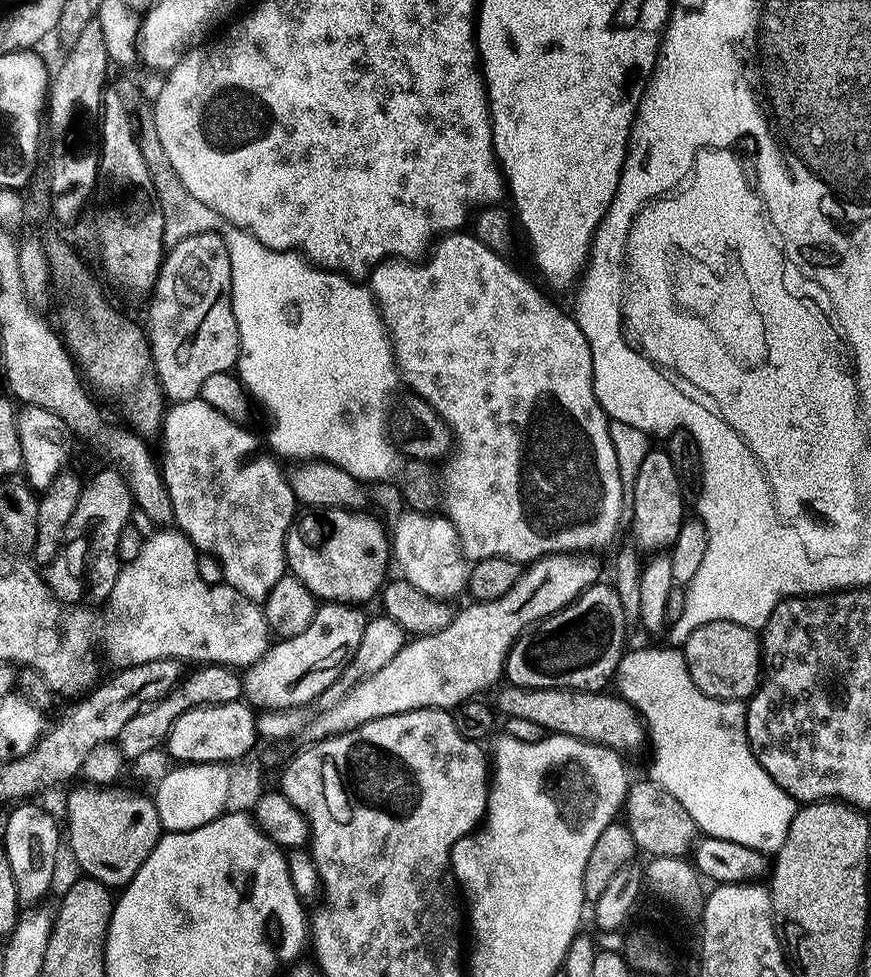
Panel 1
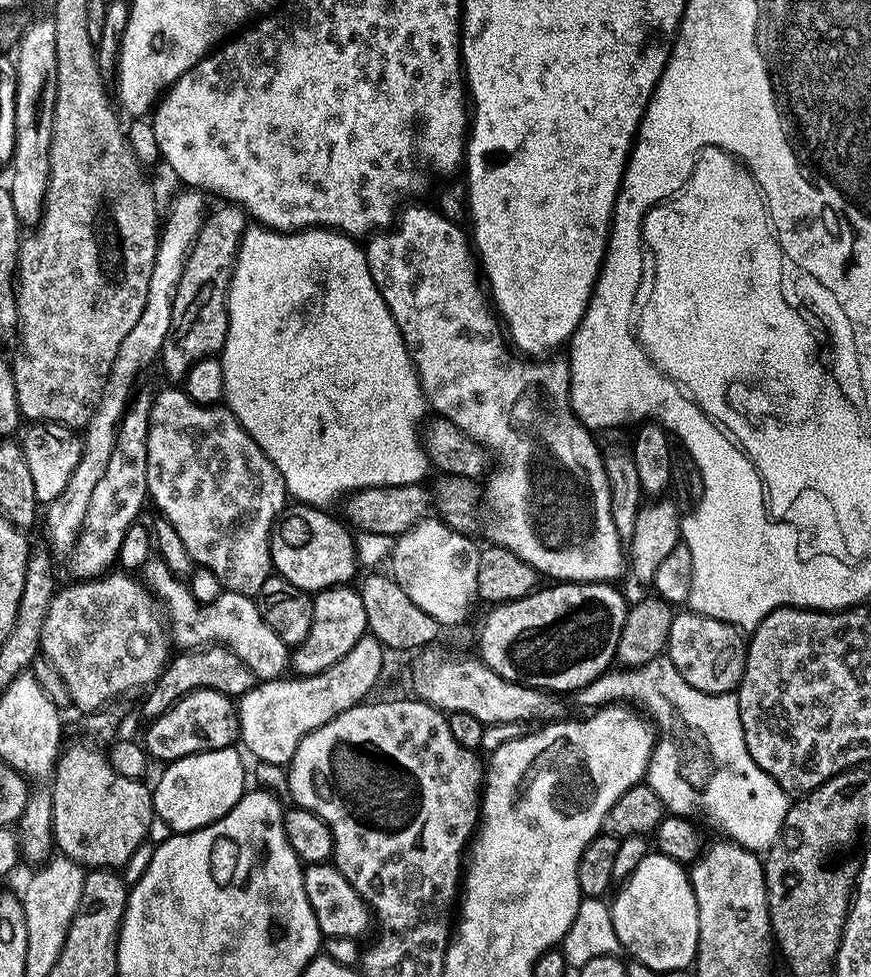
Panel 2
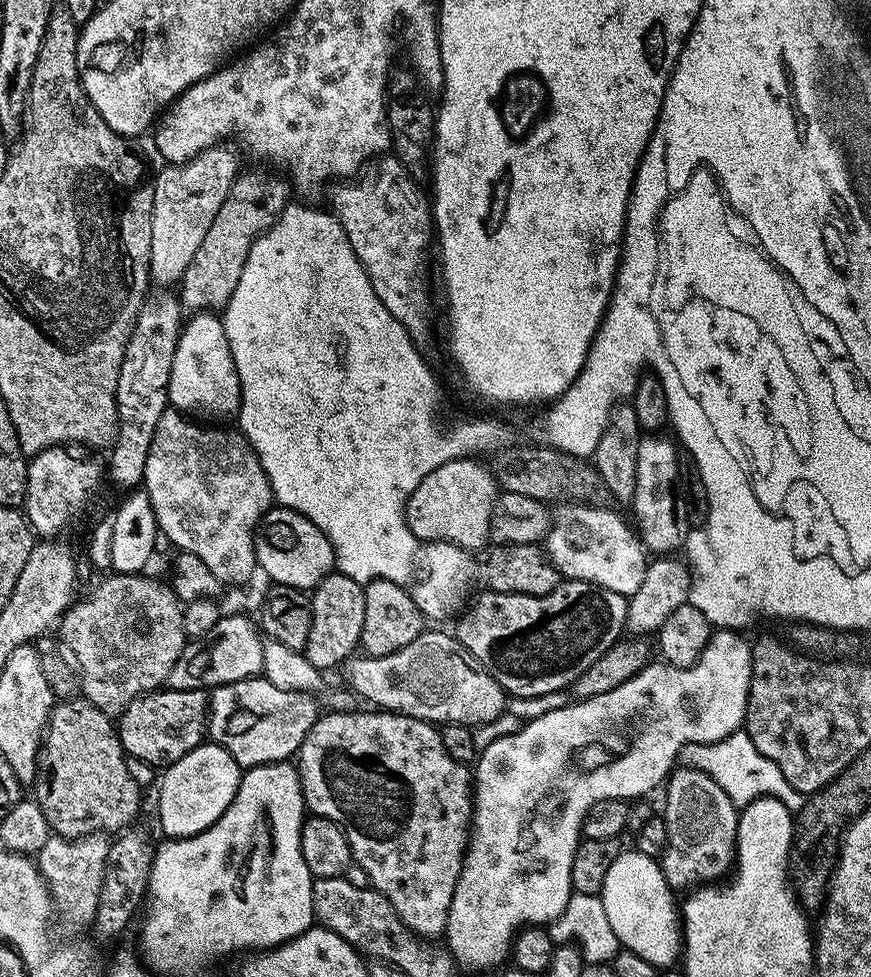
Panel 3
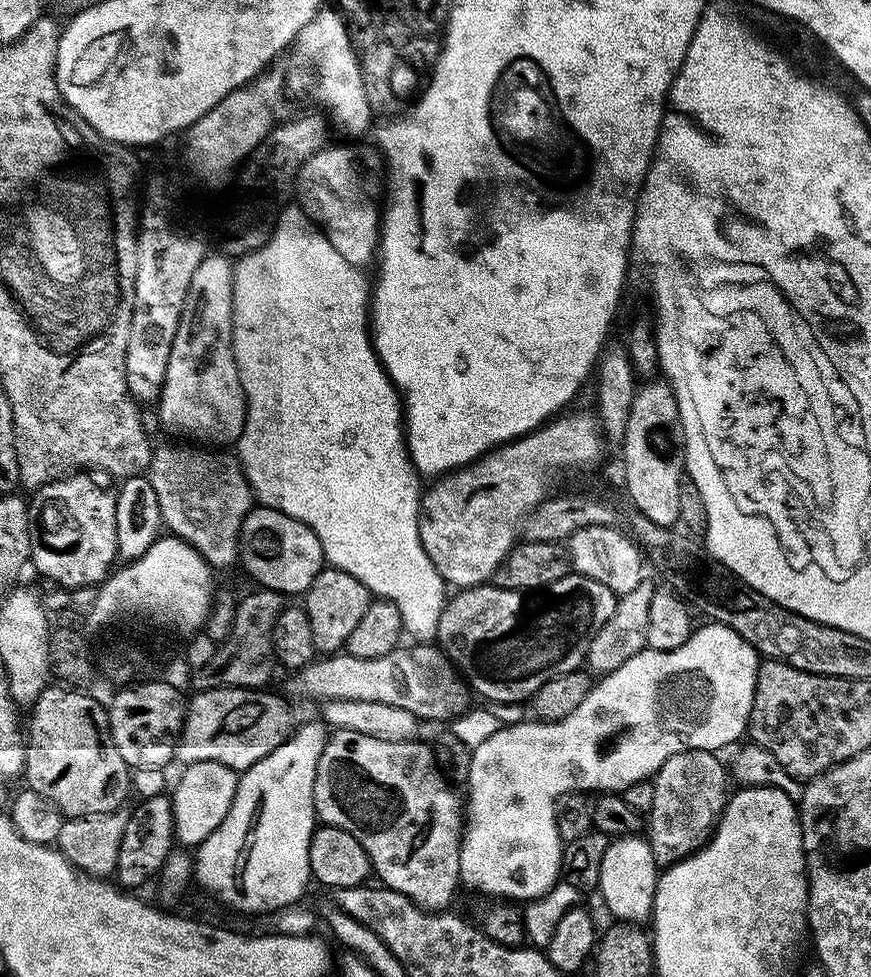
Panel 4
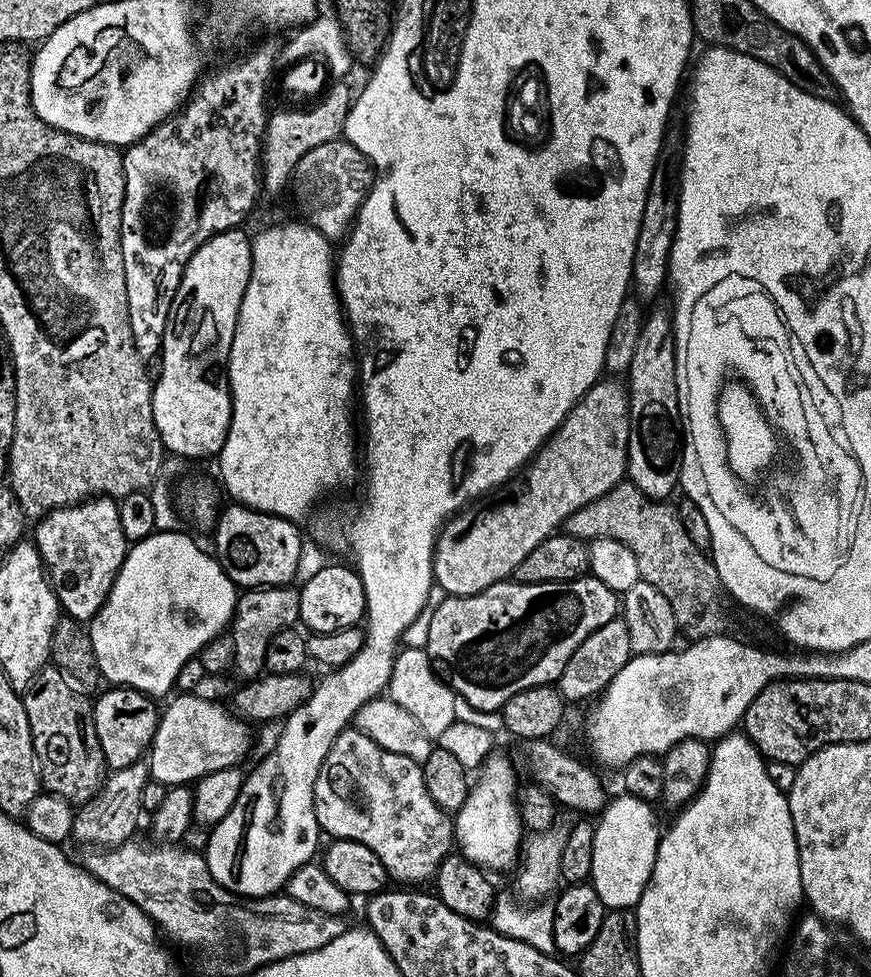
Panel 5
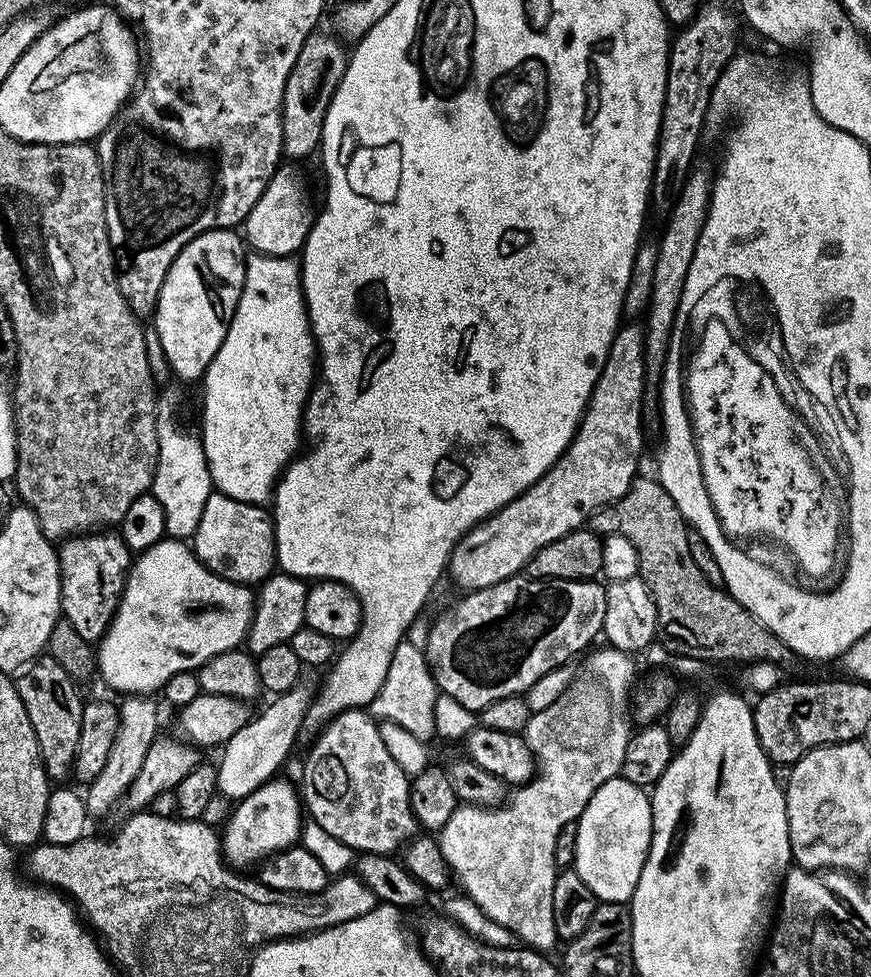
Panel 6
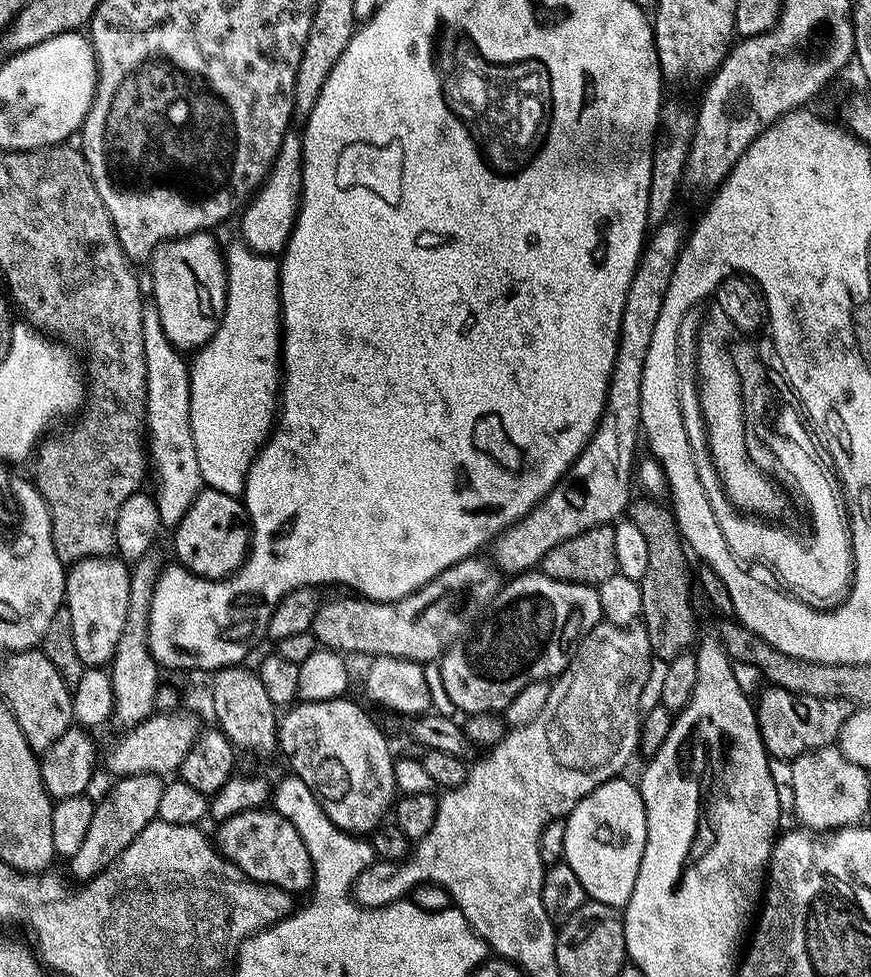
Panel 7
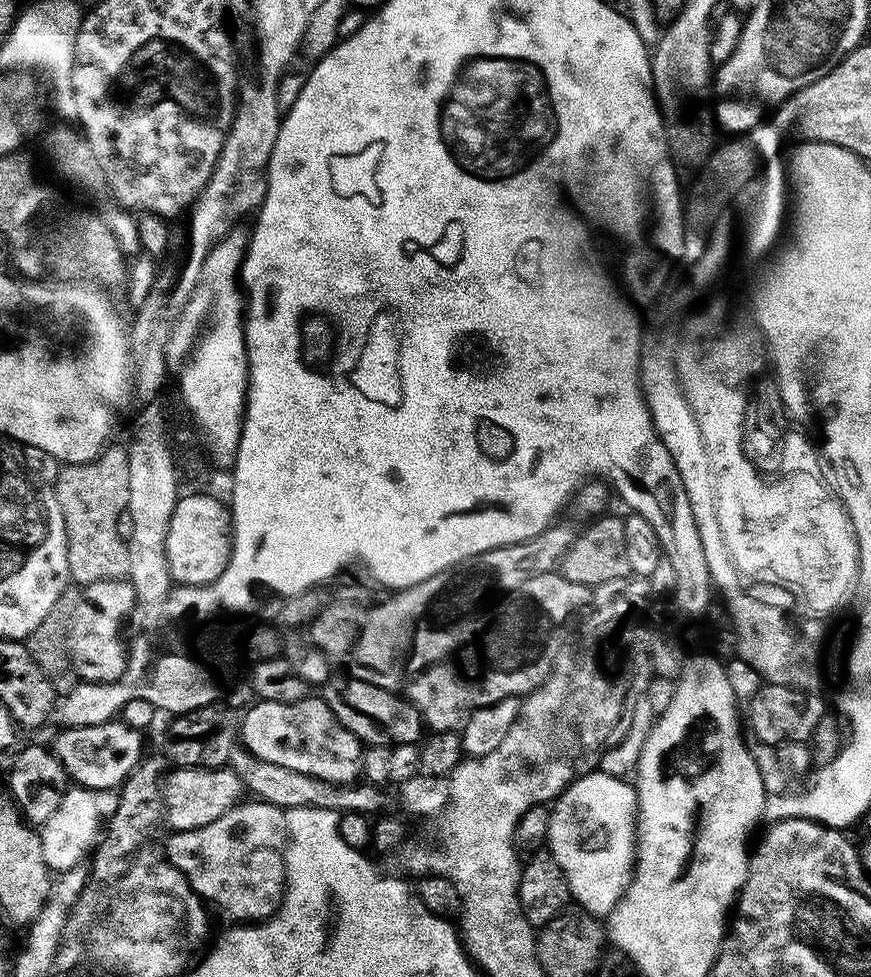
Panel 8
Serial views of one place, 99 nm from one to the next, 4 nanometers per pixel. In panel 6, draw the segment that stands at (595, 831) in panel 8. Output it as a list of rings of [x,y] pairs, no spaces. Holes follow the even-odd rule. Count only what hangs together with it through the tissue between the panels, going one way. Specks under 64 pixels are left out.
[[[617,778],[607,780],[590,798],[586,810],[576,821],[576,873],[590,886],[597,901],[610,904],[628,904],[634,890],[638,886],[638,878],[642,878],[642,866],[648,857],[652,841],[652,801],[649,793],[638,785]]]

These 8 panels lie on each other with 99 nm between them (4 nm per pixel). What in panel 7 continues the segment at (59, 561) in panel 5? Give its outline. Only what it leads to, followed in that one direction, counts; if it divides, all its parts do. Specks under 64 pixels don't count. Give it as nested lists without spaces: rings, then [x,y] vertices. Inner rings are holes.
[[[116,554],[82,558],[67,569],[63,607],[70,614],[74,650],[78,650],[78,658],[87,667],[107,665],[114,656],[130,606],[130,584],[129,565]]]

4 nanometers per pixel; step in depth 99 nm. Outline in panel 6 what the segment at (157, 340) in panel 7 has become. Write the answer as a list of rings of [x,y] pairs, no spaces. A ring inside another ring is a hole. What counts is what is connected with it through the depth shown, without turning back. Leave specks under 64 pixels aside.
[[[174,386],[163,387],[157,395],[158,462],[155,464],[150,492],[162,505],[163,516],[166,518],[165,533],[170,538],[188,540],[196,532],[202,509],[214,489],[203,441],[193,431],[190,433],[177,423],[176,412],[181,400],[182,394]]]

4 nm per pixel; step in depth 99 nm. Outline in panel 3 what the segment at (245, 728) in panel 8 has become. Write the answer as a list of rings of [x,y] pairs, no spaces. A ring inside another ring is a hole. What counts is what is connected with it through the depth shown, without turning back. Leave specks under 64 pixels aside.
[[[353,710],[351,712],[328,712],[327,714],[321,715],[314,722],[314,726],[306,734],[306,738],[302,742],[298,753],[298,771],[300,774],[300,785],[304,791],[304,803],[306,805],[307,811],[314,816],[325,816],[330,818],[335,822],[337,826],[344,829],[346,838],[350,842],[350,850],[352,851],[352,858],[355,867],[361,868],[362,871],[368,875],[367,883],[371,887],[375,888],[377,892],[386,897],[386,899],[392,903],[396,913],[402,918],[402,922],[408,929],[415,932],[417,936],[421,938],[432,938],[428,936],[440,936],[443,937],[448,931],[448,915],[450,914],[450,902],[454,898],[454,886],[458,882],[460,877],[460,867],[464,864],[464,854],[468,847],[468,841],[470,839],[470,825],[472,822],[472,817],[474,815],[474,776],[470,771],[469,765],[467,763],[460,763],[450,756],[443,748],[442,738],[440,737],[440,728],[435,724],[430,724],[426,720],[419,720],[418,718],[410,718],[409,716],[404,716],[400,712],[385,712],[383,710],[368,710],[372,712],[360,712],[361,710]]]

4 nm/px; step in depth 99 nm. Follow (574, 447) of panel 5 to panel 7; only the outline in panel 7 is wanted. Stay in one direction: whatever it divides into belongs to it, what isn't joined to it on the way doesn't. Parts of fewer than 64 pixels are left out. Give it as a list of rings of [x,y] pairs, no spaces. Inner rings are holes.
[[[670,217],[662,225],[651,229],[646,245],[637,264],[630,290],[626,294],[626,302],[622,306],[622,322],[620,323],[620,337],[616,349],[616,361],[612,367],[612,380],[608,383],[608,397],[604,400],[604,412],[600,416],[600,423],[596,426],[588,444],[578,454],[570,469],[569,482],[561,482],[551,488],[543,498],[536,503],[529,512],[518,522],[505,528],[491,545],[492,556],[497,568],[504,574],[519,574],[535,569],[546,550],[554,550],[558,542],[566,542],[566,538],[574,538],[574,534],[582,534],[582,530],[590,530],[599,524],[612,524],[625,515],[630,504],[630,497],[634,488],[634,465],[637,463],[636,443],[641,443],[642,429],[640,426],[640,403],[642,402],[642,378],[646,375],[644,359],[648,356],[648,347],[656,336],[656,327],[660,324],[660,315],[666,309],[666,290],[672,284],[672,275],[676,269],[676,260],[680,257],[680,250],[686,243],[688,226],[677,218]]]

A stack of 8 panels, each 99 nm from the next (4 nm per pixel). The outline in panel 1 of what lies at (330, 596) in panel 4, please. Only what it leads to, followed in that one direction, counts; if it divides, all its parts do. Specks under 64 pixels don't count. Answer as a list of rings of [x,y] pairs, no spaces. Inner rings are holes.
[[[324,602],[319,605],[306,630],[302,634],[294,634],[277,639],[269,647],[262,659],[256,664],[243,669],[244,681],[243,699],[256,710],[279,710],[281,708],[307,709],[307,704],[319,701],[330,686],[339,680],[344,672],[344,666],[352,659],[354,650],[358,650],[358,642],[362,642],[362,630],[366,616],[359,612],[357,605],[352,602]]]

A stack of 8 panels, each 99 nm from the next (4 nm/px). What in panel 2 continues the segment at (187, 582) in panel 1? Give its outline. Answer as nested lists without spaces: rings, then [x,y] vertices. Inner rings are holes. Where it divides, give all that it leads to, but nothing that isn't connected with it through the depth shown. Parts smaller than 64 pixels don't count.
[[[159,558],[149,559],[144,565],[142,580],[171,621],[170,640],[175,647],[177,644],[177,649],[195,650],[205,646],[229,648],[246,662],[246,666],[260,682],[281,679],[289,671],[289,645],[284,644],[282,638],[278,638],[278,634],[270,630],[270,626],[266,626],[266,622],[260,617],[260,605],[253,597],[224,590],[212,604],[200,604],[195,600],[189,585],[181,577],[175,576],[165,560]]]

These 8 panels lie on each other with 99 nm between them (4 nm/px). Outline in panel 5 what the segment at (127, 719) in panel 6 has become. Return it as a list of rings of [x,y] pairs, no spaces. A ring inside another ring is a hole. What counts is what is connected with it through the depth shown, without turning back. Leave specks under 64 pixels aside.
[[[139,760],[128,767],[113,769],[106,777],[103,786],[75,811],[71,839],[81,840],[88,846],[99,846],[107,850],[137,835],[136,827],[143,815],[141,806],[142,790],[150,779],[147,761]]]

